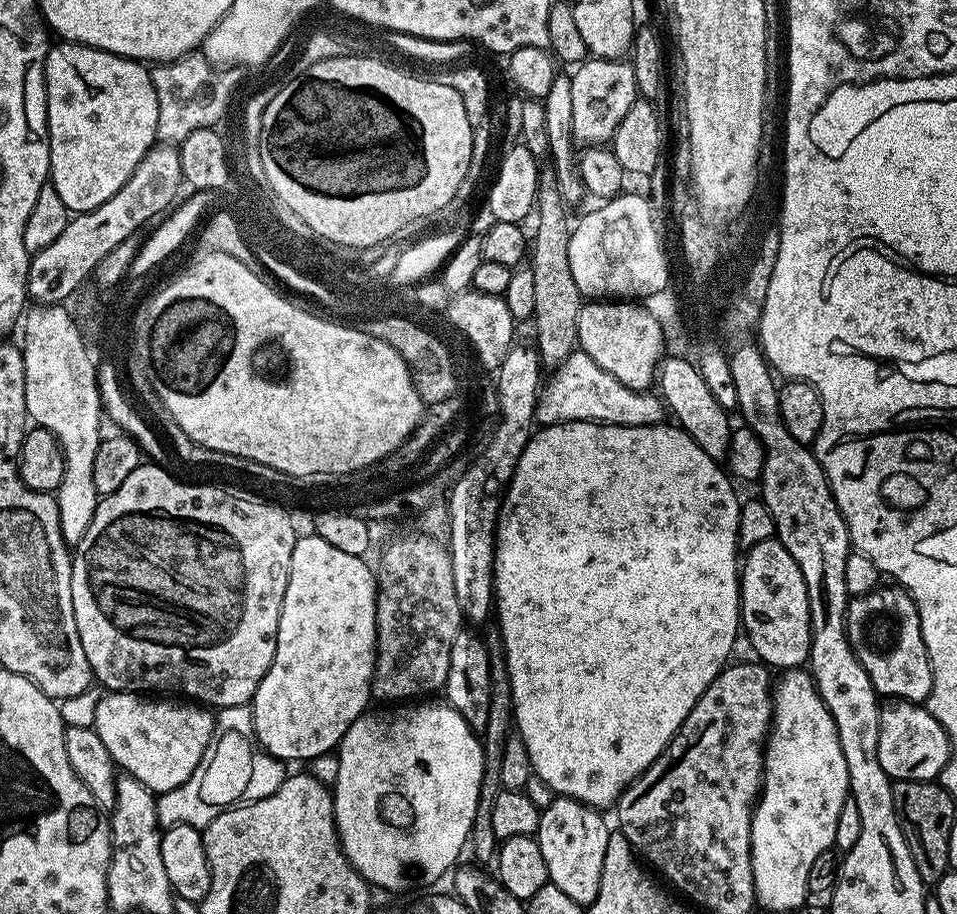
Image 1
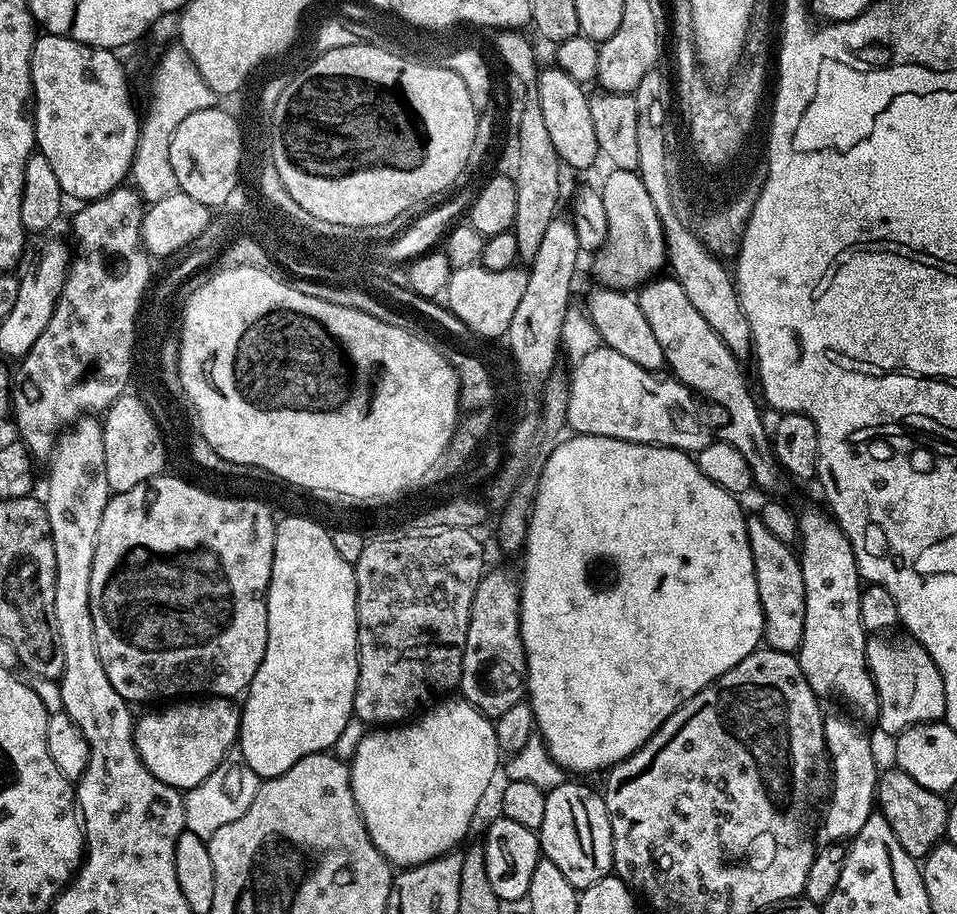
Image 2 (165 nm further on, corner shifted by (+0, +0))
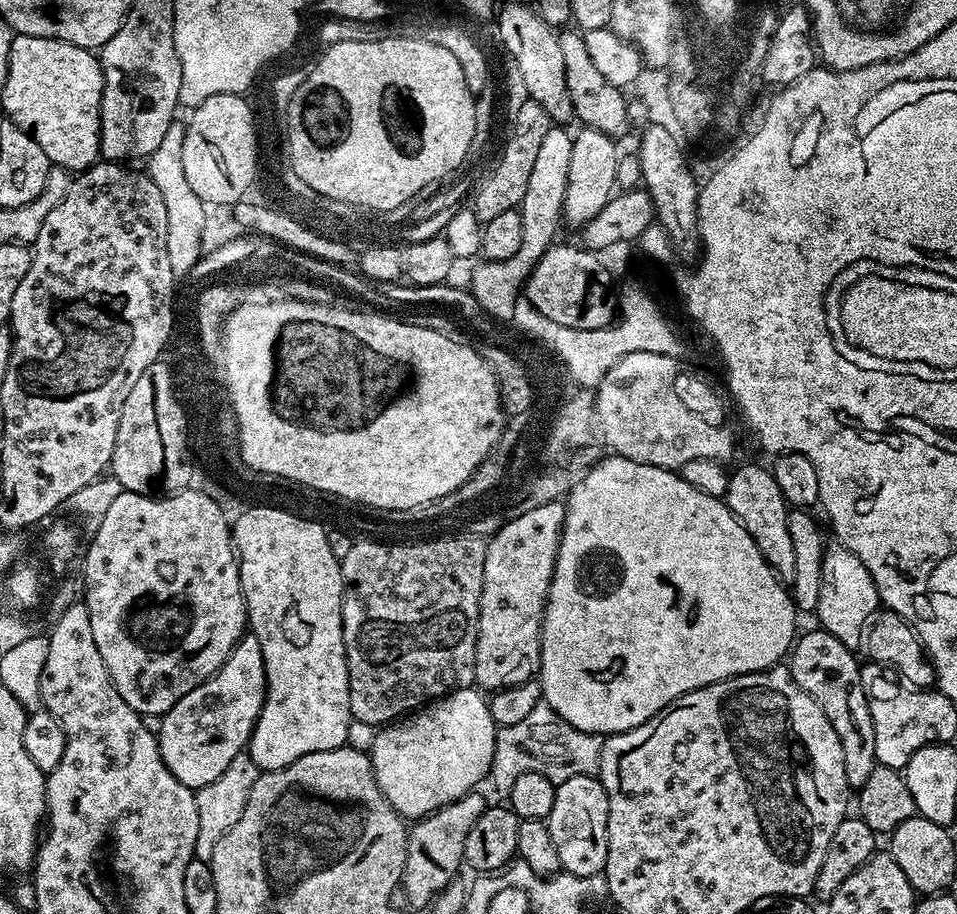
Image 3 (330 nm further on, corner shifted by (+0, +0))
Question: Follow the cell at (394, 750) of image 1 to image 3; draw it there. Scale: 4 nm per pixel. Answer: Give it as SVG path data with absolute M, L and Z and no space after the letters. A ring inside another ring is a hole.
M475 687L442 696L407 718L381 727L370 755L378 786L392 809L415 822L485 783L492 771L497 727L485 693Z

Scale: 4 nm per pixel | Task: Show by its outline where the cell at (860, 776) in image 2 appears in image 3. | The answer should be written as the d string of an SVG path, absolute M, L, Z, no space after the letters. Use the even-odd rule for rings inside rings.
M823 630L815 631L808 632L805 636L803 633L793 643L786 667L796 685L806 690L806 694L810 694L810 698L814 698L818 706L822 706L822 714L830 718L830 726L834 726L834 734L838 734L842 742L848 787L859 790L877 765L874 754L874 722L870 718L868 699L862 690L860 677L862 664L861 661L856 661L857 653L838 642L838 638Z

